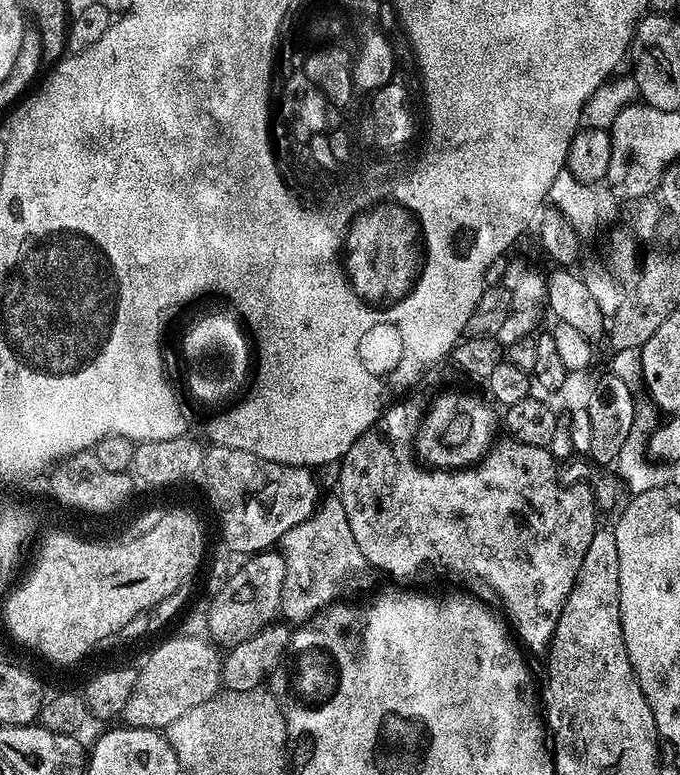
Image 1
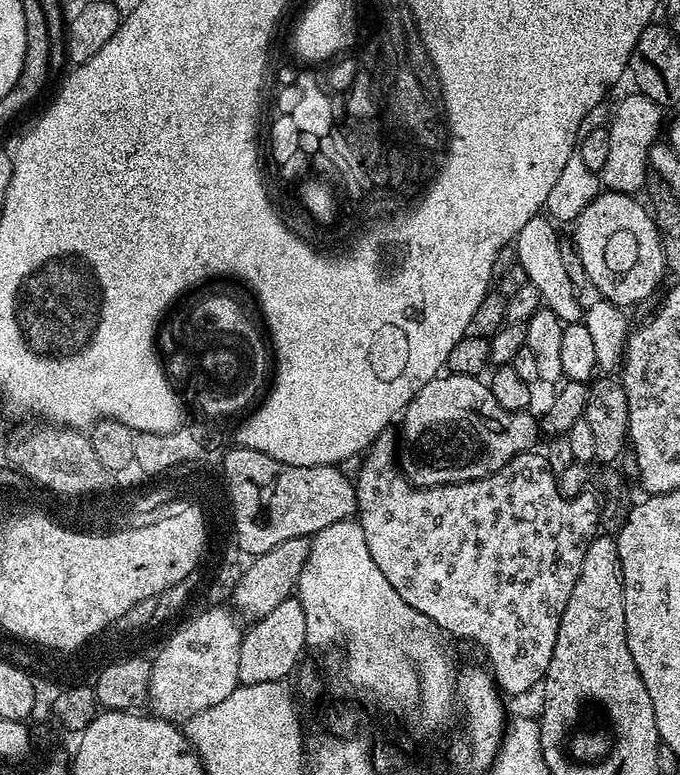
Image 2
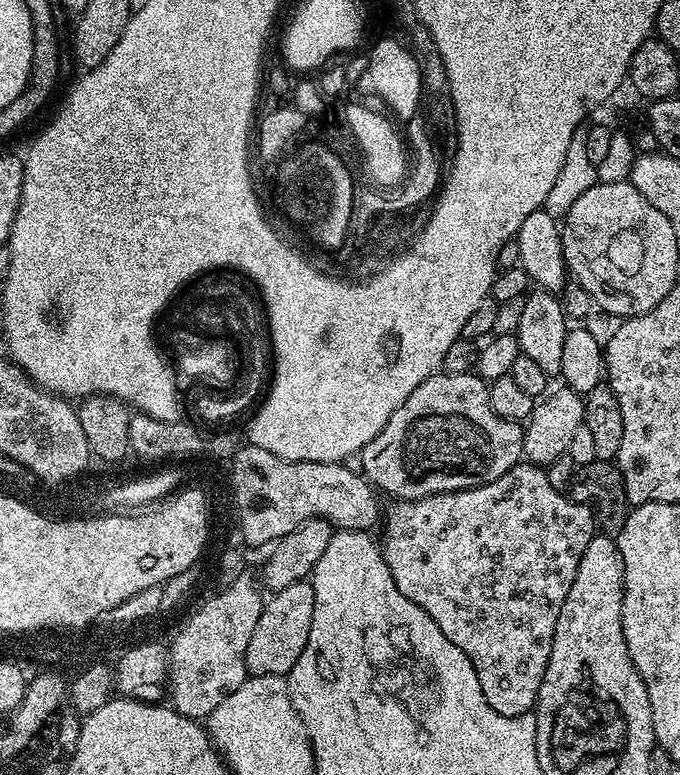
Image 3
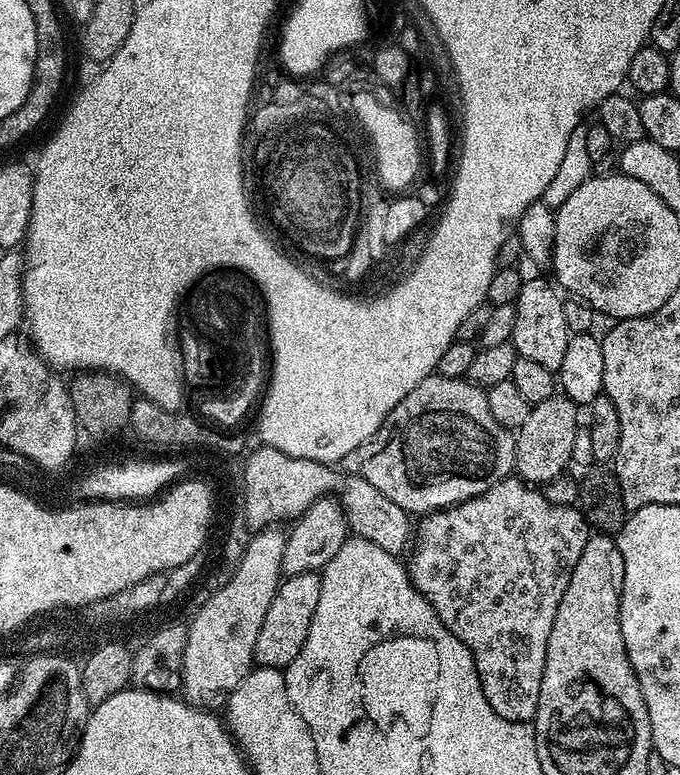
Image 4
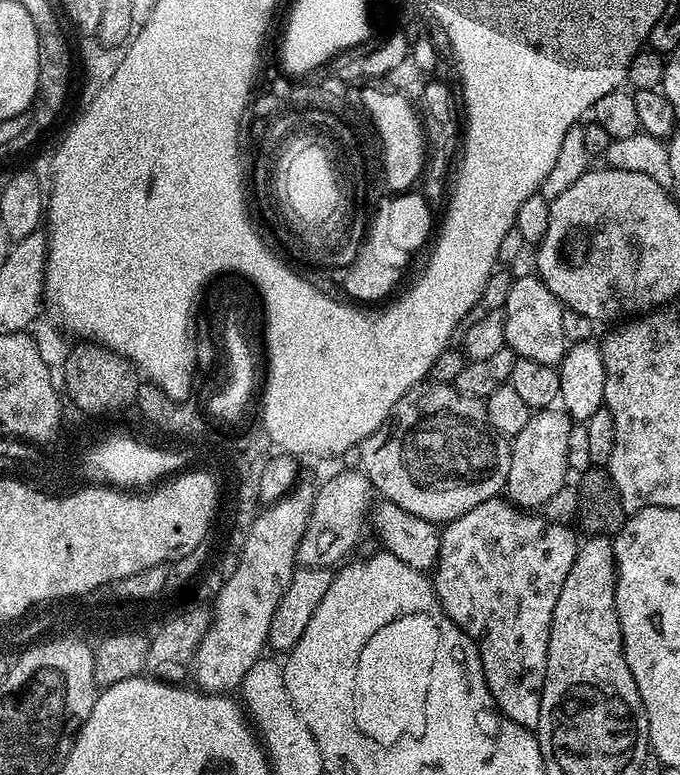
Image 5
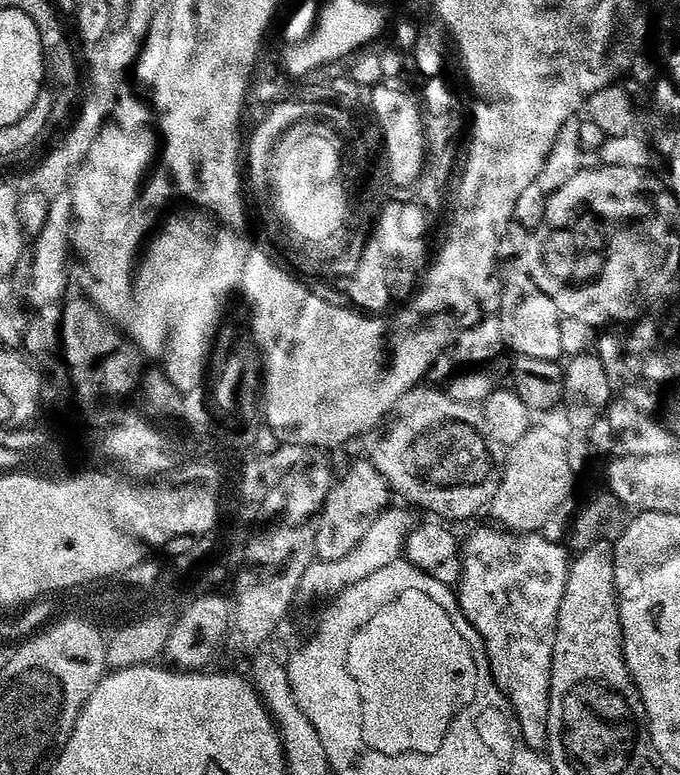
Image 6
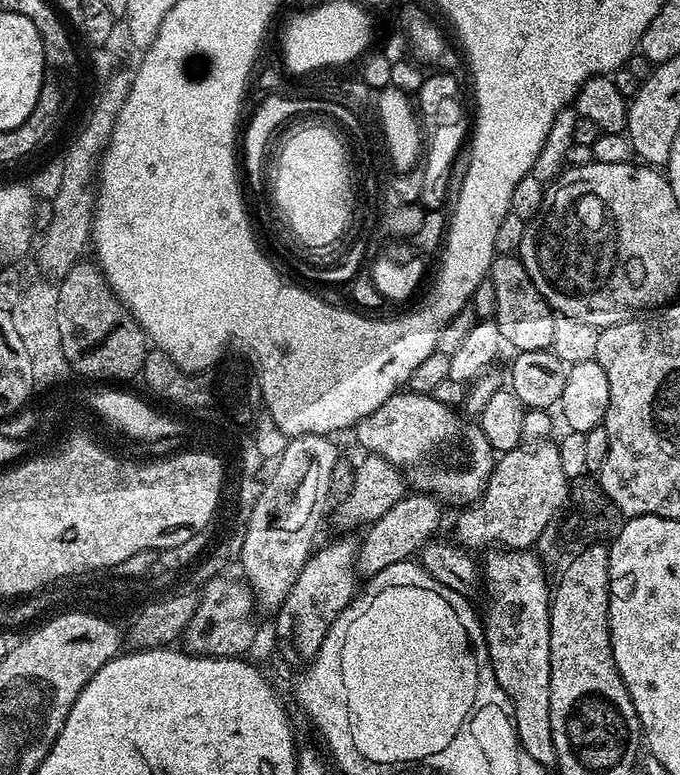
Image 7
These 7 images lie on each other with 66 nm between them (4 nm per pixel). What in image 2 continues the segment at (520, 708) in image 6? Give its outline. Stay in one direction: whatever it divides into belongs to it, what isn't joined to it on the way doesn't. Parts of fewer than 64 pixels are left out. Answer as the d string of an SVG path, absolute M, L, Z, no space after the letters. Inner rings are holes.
M384 431L382 435L371 444L370 447L363 453L362 459L359 461L360 473L354 476L354 483L356 486L356 510L358 513L358 519L362 526L362 534L366 534L366 546L370 549L370 558L374 558L374 566L378 566L378 570L382 570L382 575L385 576L386 582L390 582L390 586L394 586L394 590L398 590L398 598L402 598L402 602L406 602L406 606L410 606L414 610L418 610L424 617L431 620L433 625L441 633L449 632L452 636L457 636L460 640L473 640L482 651L488 655L488 661L486 661L486 667L496 682L496 687L505 697L508 696L520 696L523 692L528 692L532 687L539 685L544 679L546 670L550 666L550 658L554 654L554 642L558 638L558 626L560 625L560 615L562 610L566 610L566 602L570 602L570 594L574 594L574 582L578 582L578 570L582 570L582 558L586 554L586 550L590 546L590 542L598 534L598 529L601 527L600 522L600 500L597 499L591 491L584 490L579 494L581 496L572 496L567 500L566 497L560 493L560 488L556 485L556 476L552 473L552 468L548 465L548 460L544 456L539 456L539 451L529 450L526 452L520 452L514 458L510 458L510 462L506 462L506 466L502 466L502 470L498 470L494 474L489 476L483 476L477 480L471 480L470 482L462 482L461 484L440 484L436 488L416 488L411 482L404 476L403 472L398 467L398 440L395 435L391 436L391 431Z

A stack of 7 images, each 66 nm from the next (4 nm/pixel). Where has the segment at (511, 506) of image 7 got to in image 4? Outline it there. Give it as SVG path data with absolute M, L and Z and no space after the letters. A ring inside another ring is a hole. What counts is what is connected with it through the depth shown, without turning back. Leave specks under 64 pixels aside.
M563 394L546 398L546 402L531 405L529 417L515 433L516 466L515 475L526 484L545 486L556 480L564 472L564 467L572 464L574 434L582 426L578 406Z

